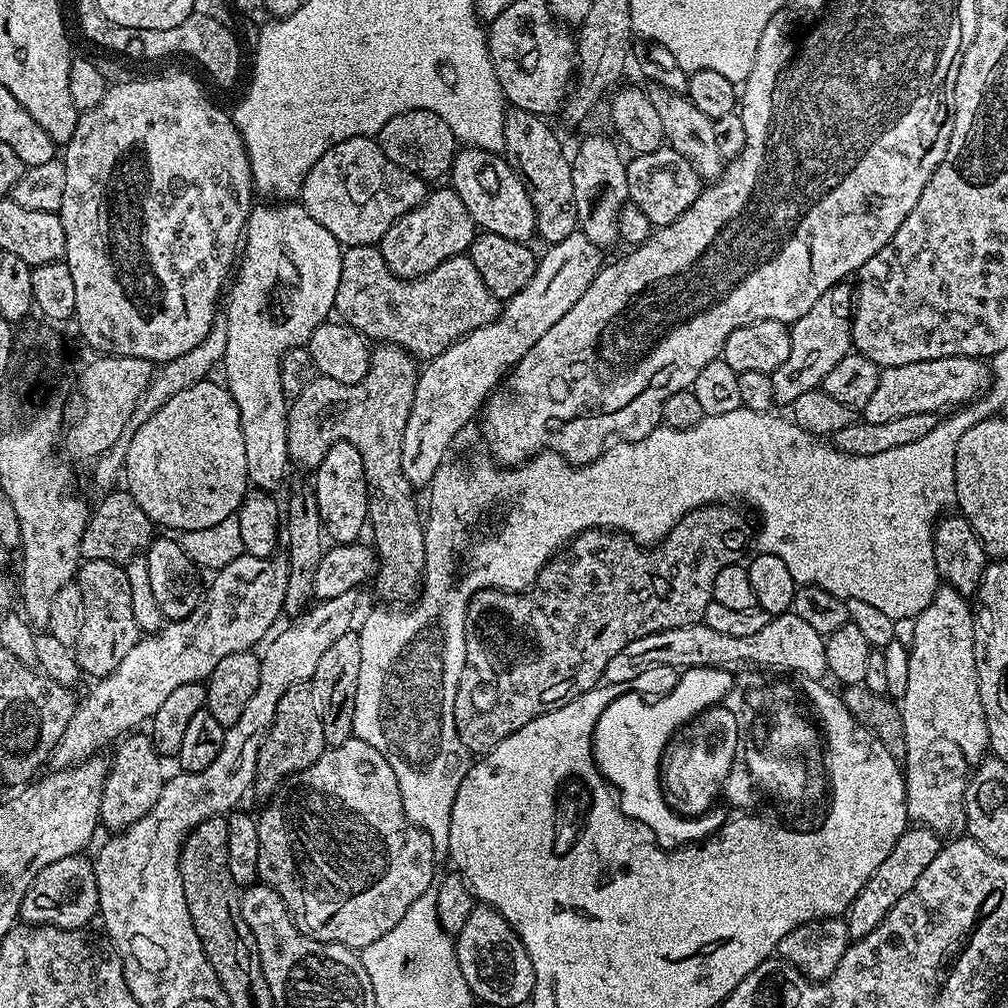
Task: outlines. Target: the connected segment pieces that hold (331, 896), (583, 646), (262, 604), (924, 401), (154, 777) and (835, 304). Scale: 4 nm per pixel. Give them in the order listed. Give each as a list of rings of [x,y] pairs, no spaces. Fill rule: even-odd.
[[[351,738],[341,745],[325,747],[323,754],[313,764],[287,777],[286,783],[271,797],[271,800],[272,805],[264,813],[259,813],[256,821],[259,879],[269,884],[282,898],[289,914],[292,915],[292,921],[296,923],[297,930],[304,936],[314,938],[323,944],[341,944],[353,950],[362,950],[370,946],[370,942],[378,942],[382,934],[392,930],[402,920],[402,914],[406,914],[406,910],[410,910],[410,906],[414,906],[414,902],[418,902],[418,898],[422,898],[425,892],[433,887],[432,874],[436,870],[438,854],[432,846],[432,839],[406,818],[400,801],[398,778],[394,778],[394,770],[390,770],[390,762],[381,752],[374,750],[374,746]]]
[[[727,503],[695,508],[694,511],[686,513],[668,531],[667,536],[653,548],[641,546],[632,537],[615,530],[582,532],[579,536],[575,536],[572,543],[567,545],[563,551],[549,560],[530,590],[506,592],[502,588],[483,588],[482,591],[473,594],[466,614],[466,662],[454,698],[454,722],[458,730],[458,738],[465,750],[470,754],[483,754],[494,750],[494,746],[498,746],[498,742],[510,738],[510,734],[522,730],[522,726],[526,726],[534,718],[547,712],[553,712],[555,708],[560,708],[566,702],[597,687],[603,681],[606,662],[610,662],[610,658],[614,658],[614,654],[618,654],[618,650],[622,650],[622,646],[626,646],[638,638],[646,638],[646,634],[658,634],[662,630],[674,630],[678,626],[701,623],[706,606],[713,600],[714,578],[718,578],[718,570],[722,570],[722,566],[737,563],[741,559],[740,551],[750,544],[748,520],[736,508],[739,507],[729,506]]]
[[[247,554],[234,558],[234,562],[213,575],[216,577],[212,585],[203,589],[200,604],[189,616],[165,623],[160,631],[139,640],[116,669],[108,676],[99,677],[88,697],[77,703],[65,733],[52,750],[51,767],[71,768],[93,757],[103,744],[119,741],[125,734],[139,729],[136,727],[143,720],[144,723],[151,721],[158,706],[162,706],[162,701],[173,690],[178,690],[178,686],[207,681],[214,666],[218,666],[226,654],[255,649],[255,644],[259,645],[273,631],[272,623],[281,619],[284,611],[288,562],[278,559]]]
[[[951,356],[914,362],[910,366],[885,368],[878,378],[878,387],[874,389],[874,395],[862,409],[862,418],[866,422],[881,424],[890,422],[893,418],[906,418],[908,414],[940,414],[975,401],[989,384],[989,365],[975,356]]]
[[[128,734],[123,737],[115,745],[116,753],[110,756],[108,766],[108,777],[102,786],[102,802],[100,803],[100,824],[108,827],[109,833],[115,834],[123,832],[125,828],[130,827],[134,822],[138,822],[138,818],[145,816],[154,806],[154,802],[158,802],[158,794],[162,794],[162,786],[166,779],[166,771],[160,763],[162,757],[156,748],[152,745],[151,735],[136,736],[140,734]]]
[[[841,282],[835,284],[802,318],[798,318],[790,326],[792,341],[790,342],[790,354],[786,362],[778,366],[770,373],[774,382],[774,398],[776,404],[790,406],[794,398],[806,394],[806,390],[814,390],[821,387],[830,374],[830,369],[842,358],[853,351],[852,347],[852,314],[854,311],[854,288],[851,283]]]

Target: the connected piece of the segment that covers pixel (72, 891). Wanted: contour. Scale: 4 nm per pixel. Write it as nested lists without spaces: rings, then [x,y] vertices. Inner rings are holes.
[[[87,855],[67,856],[58,858],[58,862],[50,862],[34,878],[34,882],[26,890],[26,898],[22,898],[19,919],[25,924],[53,924],[56,928],[83,929],[93,919],[97,919],[100,910],[100,895],[96,881],[96,869]]]

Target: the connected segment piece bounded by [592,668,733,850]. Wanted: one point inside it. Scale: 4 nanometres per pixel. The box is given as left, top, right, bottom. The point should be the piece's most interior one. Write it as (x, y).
(628, 742)

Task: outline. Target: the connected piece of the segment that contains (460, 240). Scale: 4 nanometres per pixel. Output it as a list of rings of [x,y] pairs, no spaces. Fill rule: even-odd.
[[[444,186],[437,192],[436,189],[429,191],[422,204],[394,221],[378,247],[386,266],[395,276],[401,276],[403,280],[417,280],[450,257],[465,255],[477,235],[474,218],[470,218],[470,210],[466,210],[462,198],[458,198],[453,188]]]

